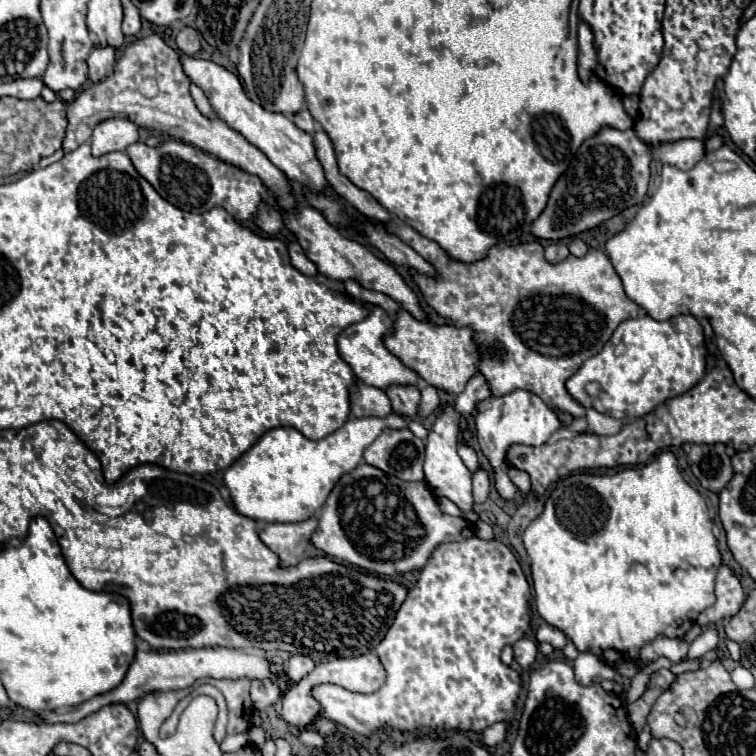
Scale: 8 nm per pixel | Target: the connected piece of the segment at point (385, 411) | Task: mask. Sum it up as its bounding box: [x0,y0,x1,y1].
[349,381,391,417]

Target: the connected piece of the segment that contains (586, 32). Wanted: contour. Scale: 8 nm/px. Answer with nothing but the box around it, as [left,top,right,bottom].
[579,21,597,81]

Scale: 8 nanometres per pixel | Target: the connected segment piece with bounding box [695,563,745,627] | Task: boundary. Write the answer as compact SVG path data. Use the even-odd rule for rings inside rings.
M725 563L719 567L715 587L717 587L715 605L711 605L703 613L699 613L699 617L695 621L701 627L717 625L717 623L723 623L723 621L731 619L741 609L741 605L745 601L745 593L743 593L743 587L741 587L739 579L733 575L733 571Z

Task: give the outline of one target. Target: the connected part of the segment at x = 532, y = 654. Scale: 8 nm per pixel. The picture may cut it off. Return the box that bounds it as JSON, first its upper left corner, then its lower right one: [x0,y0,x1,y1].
[513,637,537,671]

